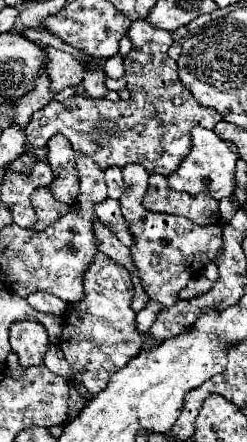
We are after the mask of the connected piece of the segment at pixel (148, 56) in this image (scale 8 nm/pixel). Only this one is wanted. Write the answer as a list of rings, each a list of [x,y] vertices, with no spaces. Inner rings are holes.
[[[135,20],[135,22],[131,22],[127,36],[133,42],[133,50],[125,58],[125,78],[127,78],[127,90],[131,90],[131,100],[127,100],[127,102],[119,100],[119,102],[111,102],[111,104],[95,104],[95,110],[91,110],[91,102],[87,102],[87,96],[73,96],[63,102],[51,100],[45,108],[37,110],[31,116],[31,122],[25,128],[27,130],[27,150],[45,146],[47,140],[59,132],[71,140],[73,150],[91,156],[93,162],[99,164],[99,168],[103,168],[103,170],[109,166],[123,168],[125,164],[135,162],[135,164],[141,164],[149,174],[167,176],[167,174],[171,174],[171,170],[175,170],[175,166],[179,166],[179,162],[183,162],[185,154],[191,152],[191,128],[193,126],[215,128],[215,124],[223,120],[213,108],[205,108],[195,98],[191,98],[191,92],[179,82],[177,62],[171,60],[167,54],[169,46],[173,44],[171,32],[153,28],[145,20]]]

